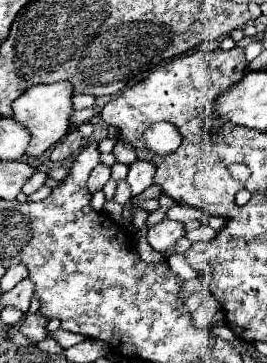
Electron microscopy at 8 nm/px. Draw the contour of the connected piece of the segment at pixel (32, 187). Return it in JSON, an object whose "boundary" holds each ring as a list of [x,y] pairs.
{"boundary":[[[37,169],[37,171],[31,175],[31,179],[23,185],[23,193],[25,193],[25,195],[35,193],[35,191],[45,183],[45,179],[47,179],[47,175],[45,175],[43,171],[39,171],[39,169]]]}

